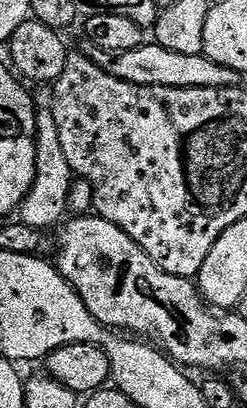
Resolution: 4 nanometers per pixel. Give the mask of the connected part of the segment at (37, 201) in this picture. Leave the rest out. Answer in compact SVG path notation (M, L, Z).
M39 96L36 101L38 108L38 118L36 119L36 179L32 183L28 195L16 210L17 220L21 224L36 227L43 231L50 231L50 228L53 230L67 216L66 200L70 197L70 188L73 187L74 181L76 182L76 175L72 171L72 167L68 167L68 158L64 156L64 150L60 143L60 131L56 131L56 119L49 109L50 103L51 98L49 96L42 98Z

